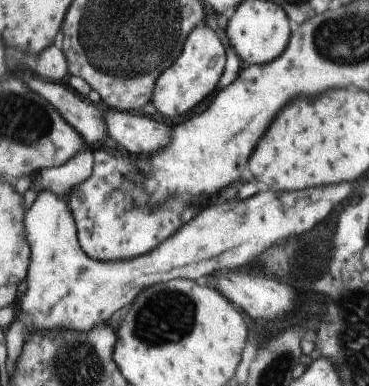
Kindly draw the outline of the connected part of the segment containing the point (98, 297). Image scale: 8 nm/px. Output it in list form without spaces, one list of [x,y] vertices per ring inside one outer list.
[[[333,185],[325,189],[307,189],[307,191],[287,191],[287,193],[269,191],[259,193],[247,201],[229,201],[217,207],[207,207],[201,215],[197,215],[191,223],[180,229],[177,235],[173,234],[165,243],[161,244],[153,253],[143,254],[131,261],[117,261],[117,263],[97,263],[91,259],[79,245],[79,233],[76,219],[71,207],[65,201],[67,197],[60,196],[53,190],[43,190],[28,211],[26,228],[28,240],[32,245],[32,264],[28,269],[29,291],[21,301],[21,309],[27,315],[21,315],[23,323],[33,321],[35,331],[49,331],[55,329],[79,329],[89,331],[99,323],[107,323],[119,309],[132,304],[137,295],[151,287],[171,280],[185,278],[188,280],[199,279],[205,275],[215,274],[227,269],[235,270],[251,263],[267,251],[271,245],[281,244],[291,235],[303,235],[309,229],[317,227],[323,219],[330,217],[337,205],[341,205],[351,195],[349,185]]]

